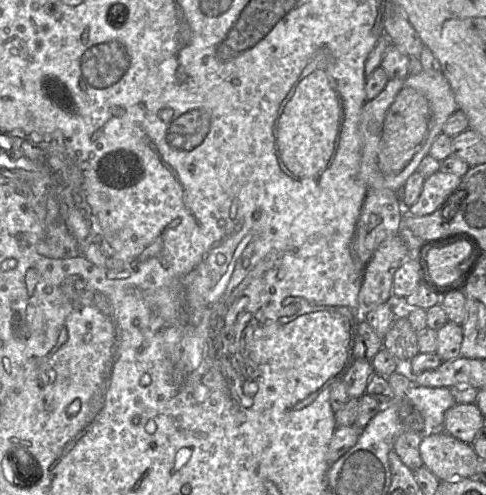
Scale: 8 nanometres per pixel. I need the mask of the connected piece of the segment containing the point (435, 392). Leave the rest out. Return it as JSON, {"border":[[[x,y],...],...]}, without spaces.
{"border":[[[411,385],[407,397],[423,418],[424,429],[419,433],[444,432],[444,413],[456,404],[449,388]]]}

